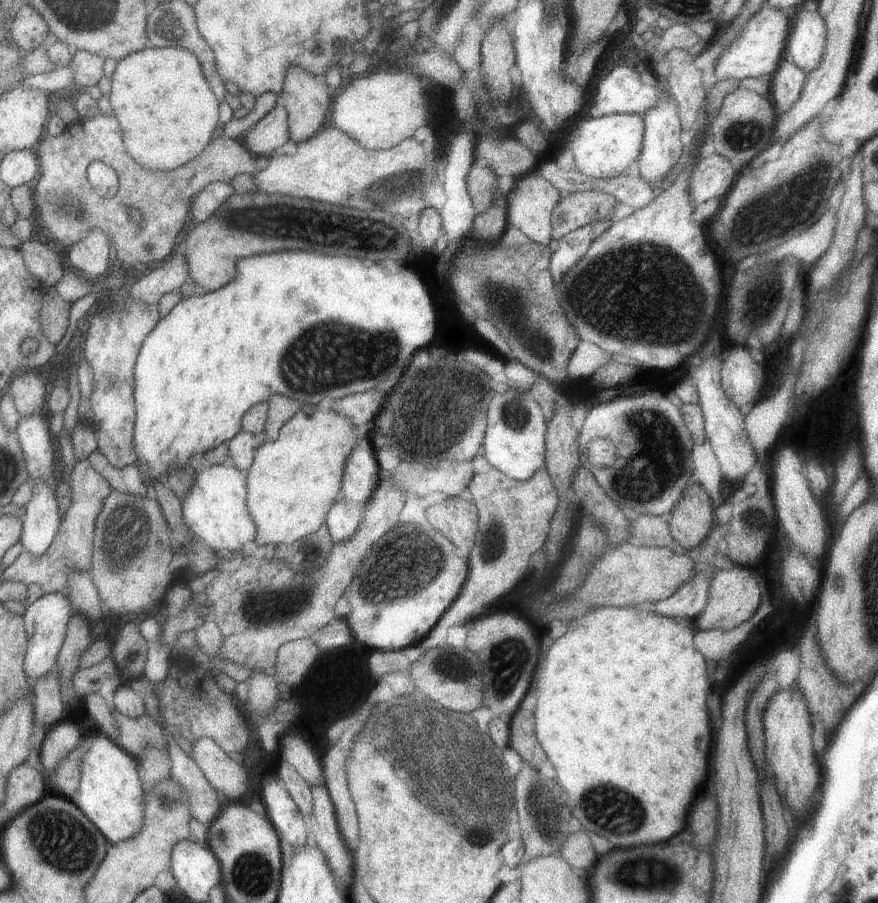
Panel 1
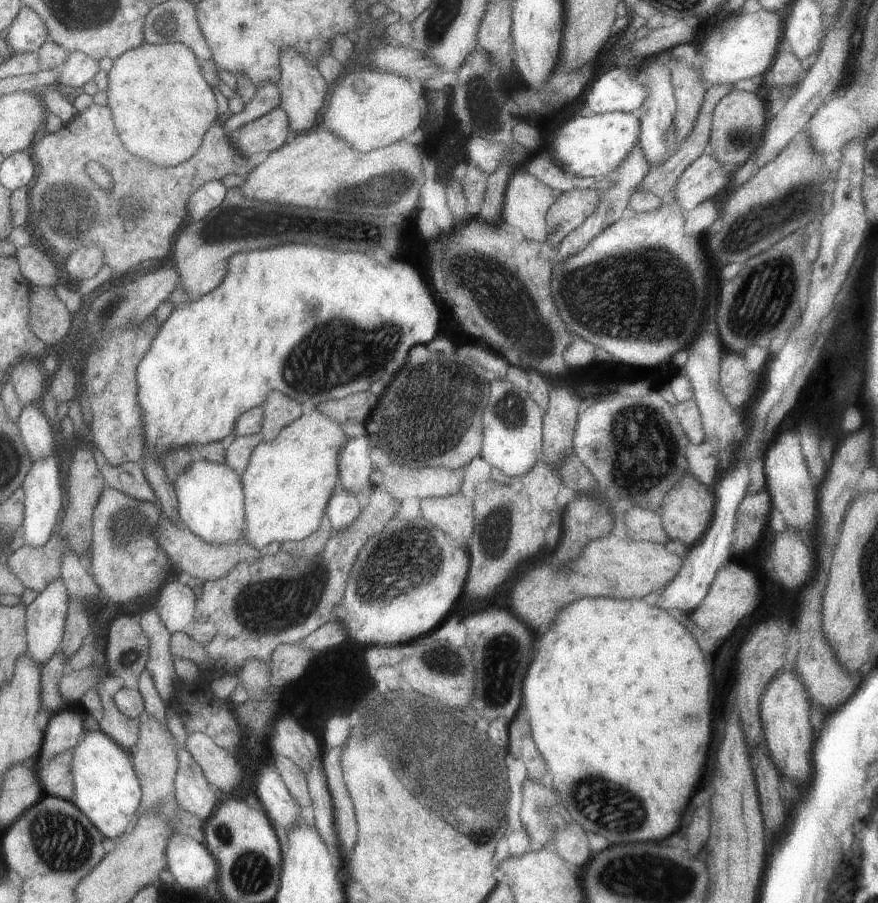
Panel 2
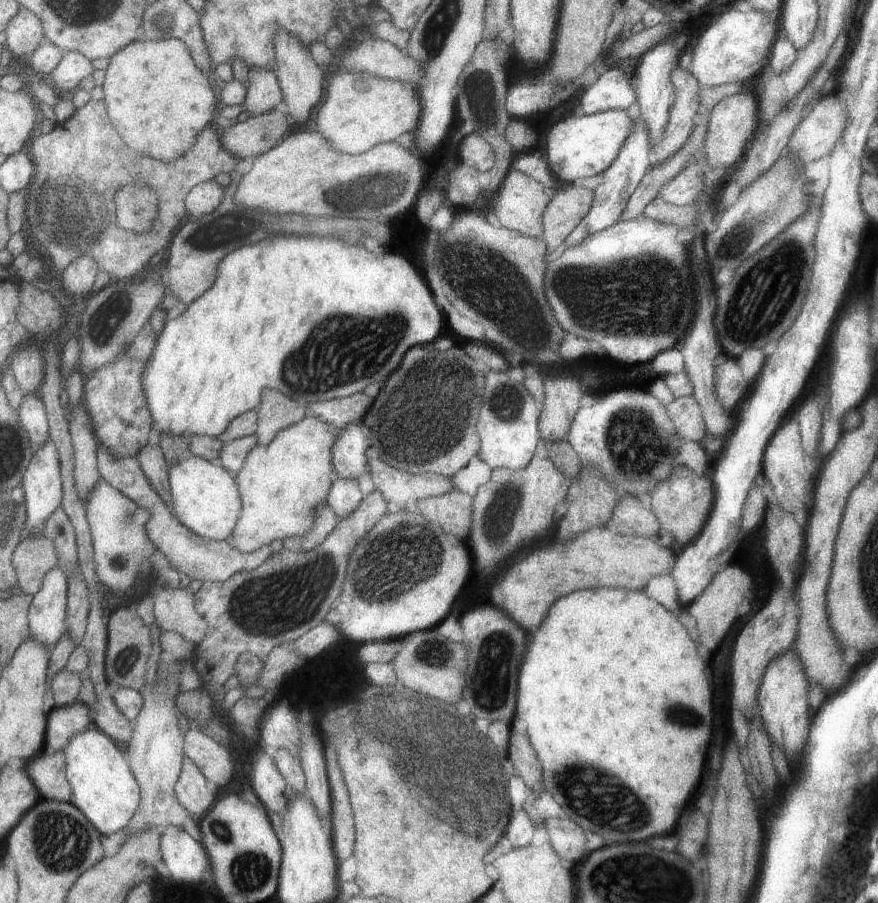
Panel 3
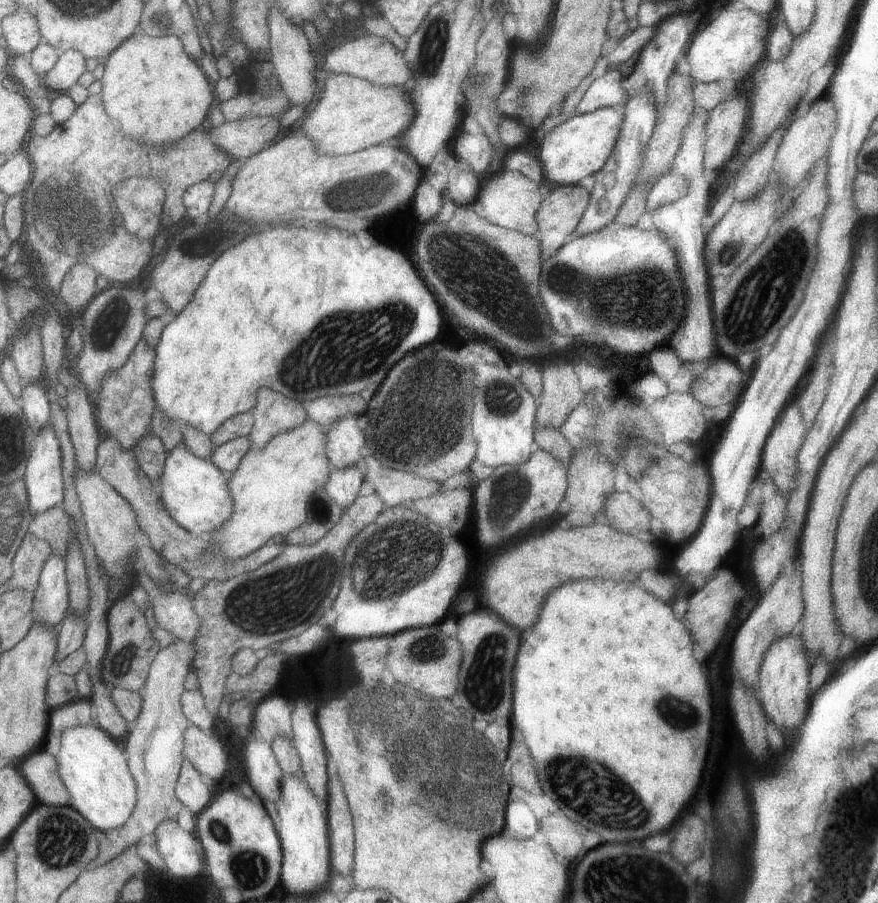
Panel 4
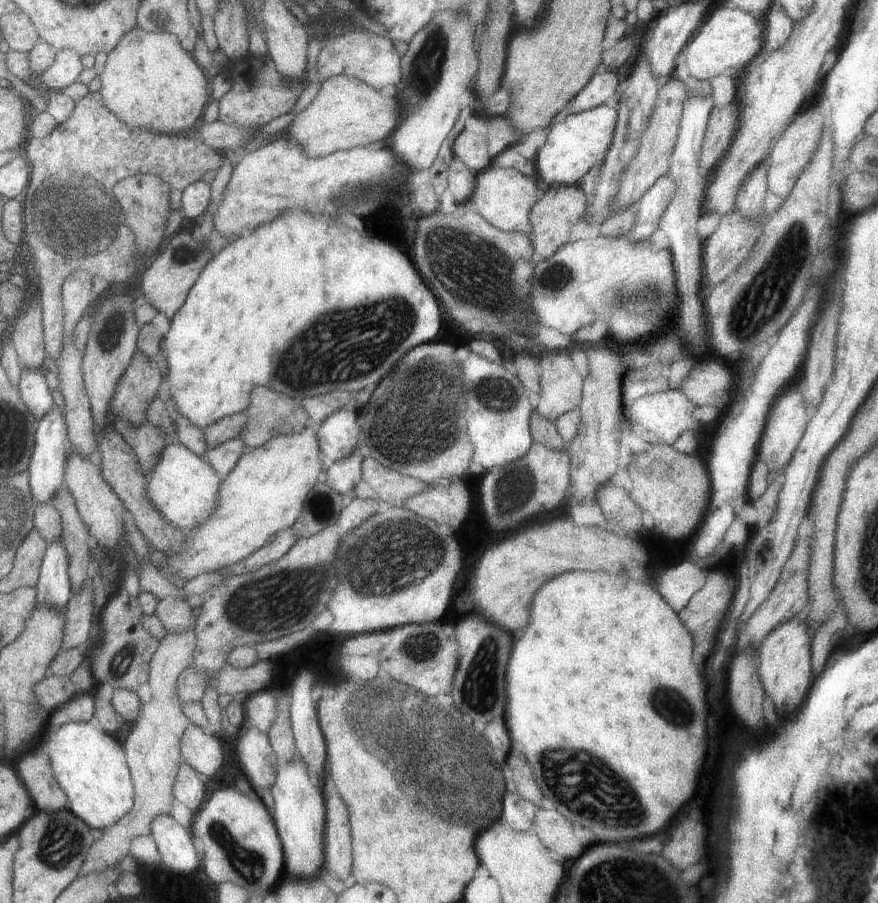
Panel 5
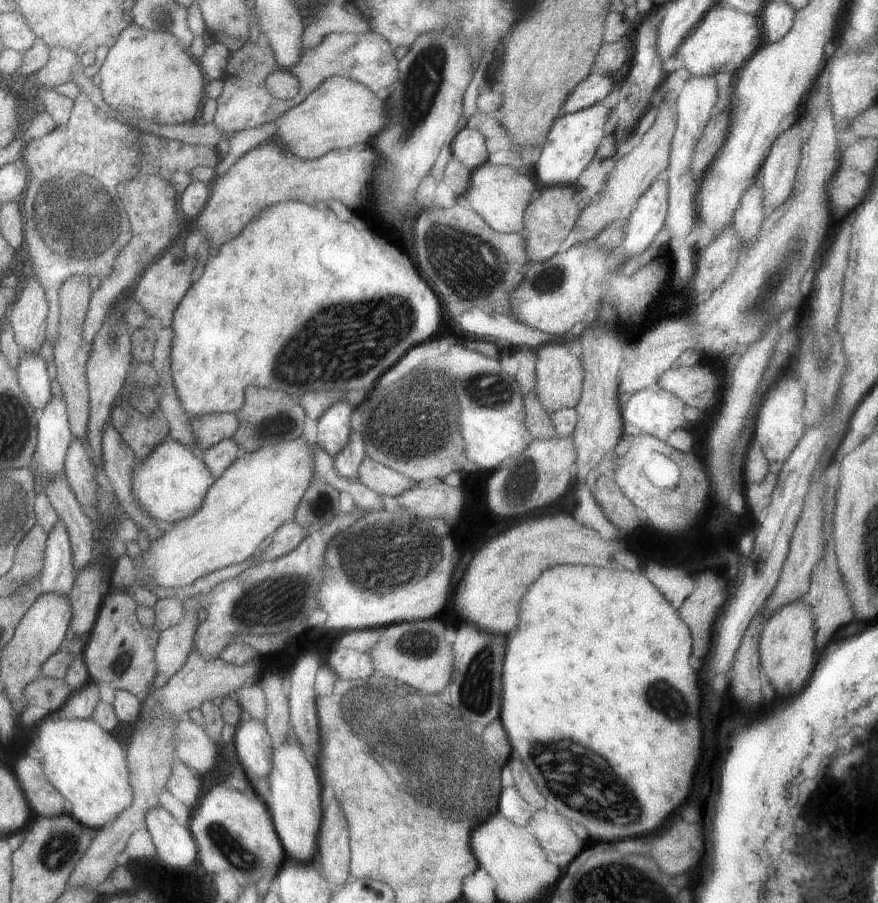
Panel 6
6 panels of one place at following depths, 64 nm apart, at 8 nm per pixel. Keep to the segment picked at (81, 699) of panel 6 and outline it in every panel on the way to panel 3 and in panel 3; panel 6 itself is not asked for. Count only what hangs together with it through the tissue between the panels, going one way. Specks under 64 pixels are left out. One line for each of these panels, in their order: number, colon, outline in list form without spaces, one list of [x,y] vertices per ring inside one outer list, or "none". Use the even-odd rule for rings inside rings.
3: [[[79,700],[71,706],[49,706],[47,710],[47,732],[45,732],[45,748],[65,748],[67,740],[77,734],[87,730],[87,726],[93,722],[93,712]]]
4: [[[77,698],[71,704],[65,704],[61,708],[49,710],[49,728],[47,728],[47,736],[51,740],[59,738],[63,730],[73,728],[73,726],[89,726],[95,724],[93,718],[93,702],[91,700],[81,700]]]
5: [[[95,692],[87,694],[75,694],[65,706],[55,710],[47,718],[49,728],[57,728],[61,724],[71,724],[71,722],[93,722],[93,708],[95,708]]]

